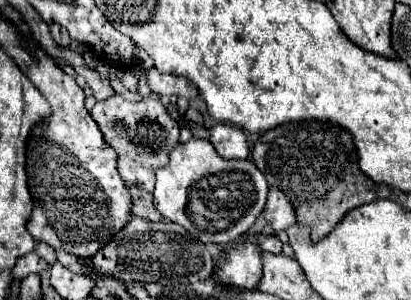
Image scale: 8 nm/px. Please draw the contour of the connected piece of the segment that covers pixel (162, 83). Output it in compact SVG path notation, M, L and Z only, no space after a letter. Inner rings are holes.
M149 69L145 71L145 81L149 89L159 95L169 95L169 97L183 95L187 99L199 95L197 87L183 75L165 75L165 73L159 73L157 69Z

